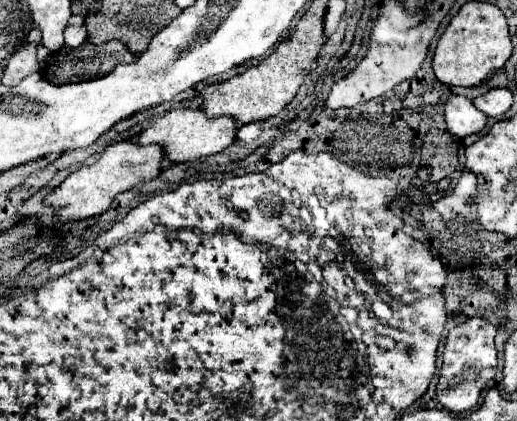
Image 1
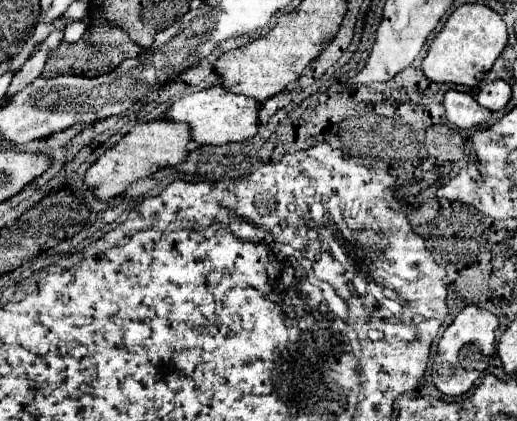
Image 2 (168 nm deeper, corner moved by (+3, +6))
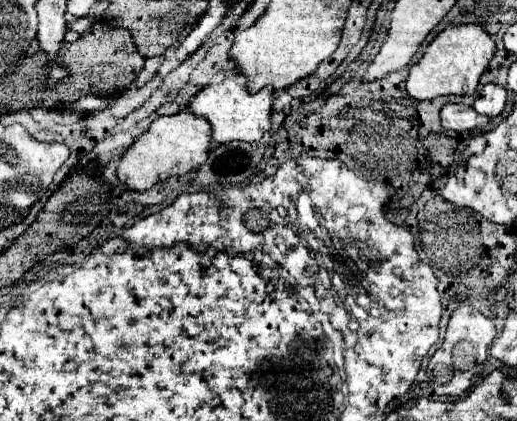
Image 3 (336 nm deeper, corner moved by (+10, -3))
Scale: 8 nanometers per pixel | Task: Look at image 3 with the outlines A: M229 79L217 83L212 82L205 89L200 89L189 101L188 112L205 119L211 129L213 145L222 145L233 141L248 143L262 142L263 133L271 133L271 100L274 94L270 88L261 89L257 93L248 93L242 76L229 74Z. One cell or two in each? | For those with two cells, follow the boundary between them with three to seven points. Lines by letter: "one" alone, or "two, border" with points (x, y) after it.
A: one

